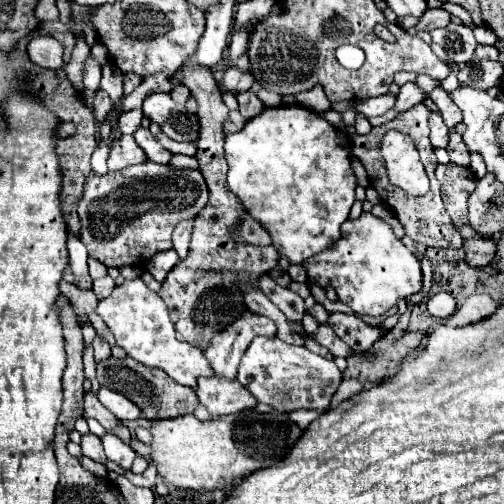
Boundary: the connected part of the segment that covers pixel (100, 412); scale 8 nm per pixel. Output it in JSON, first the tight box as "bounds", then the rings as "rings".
{"bounds":[84,392,122,430],"rings":[[[86,392],[86,396],[84,396],[84,418],[96,418],[106,430],[112,430],[112,428],[120,428],[122,426],[122,422],[116,418],[116,416],[112,416],[98,400],[96,400],[96,396],[92,394],[92,392]]]}

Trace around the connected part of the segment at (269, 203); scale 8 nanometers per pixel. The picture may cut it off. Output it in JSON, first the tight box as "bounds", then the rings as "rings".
{"bounds":[224,106,356,264],"rings":[[[304,106],[266,108],[260,116],[248,120],[246,126],[240,132],[226,136],[224,150],[226,150],[226,160],[228,160],[228,166],[230,166],[230,170],[228,170],[228,190],[238,198],[238,202],[242,204],[242,208],[270,234],[270,238],[272,238],[272,244],[270,246],[274,246],[280,256],[286,256],[290,260],[290,264],[302,264],[310,256],[320,254],[320,252],[332,248],[340,240],[340,226],[342,226],[344,220],[348,220],[350,208],[354,204],[354,188],[356,188],[356,176],[354,176],[352,166],[350,166],[350,156],[352,156],[350,154],[350,148],[352,146],[350,146],[350,140],[348,140],[346,134],[340,134],[320,114],[316,114],[314,110],[308,110]]]}

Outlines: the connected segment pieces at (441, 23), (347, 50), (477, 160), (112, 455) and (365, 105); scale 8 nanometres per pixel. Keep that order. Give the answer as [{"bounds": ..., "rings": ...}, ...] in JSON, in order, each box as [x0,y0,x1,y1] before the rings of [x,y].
[{"bounds":[414,8,450,32],"rings":[[[436,8],[436,10],[426,10],[414,28],[430,32],[434,28],[448,26],[448,22],[450,22],[450,14],[446,10],[442,10],[442,8]]]},{"bounds":[336,44,364,70],"rings":[[[342,44],[336,50],[336,60],[348,70],[358,70],[364,64],[364,52],[354,44]]]},{"bounds":[470,154,486,178],"rings":[[[470,154],[470,170],[474,172],[474,176],[476,178],[480,178],[480,176],[484,176],[486,174],[486,164],[484,164],[484,160],[482,160],[482,156],[480,154]]]},{"bounds":[100,432,136,470],"rings":[[[110,432],[104,434],[104,436],[100,436],[100,440],[102,440],[102,446],[104,446],[104,450],[106,450],[108,460],[112,460],[112,462],[120,464],[122,468],[130,470],[132,460],[136,458],[136,452],[134,452],[128,444],[124,444],[118,436],[114,436],[114,434],[110,434]]]},{"bounds":[352,94,394,116],"rings":[[[384,94],[384,96],[352,102],[352,106],[356,108],[356,112],[360,112],[364,116],[380,116],[380,114],[388,112],[392,108],[392,104],[394,104],[394,96],[392,94]]]}]

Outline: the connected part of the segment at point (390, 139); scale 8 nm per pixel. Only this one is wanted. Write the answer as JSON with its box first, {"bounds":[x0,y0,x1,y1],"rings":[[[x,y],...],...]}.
{"bounds":[382,132,428,196],"rings":[[[388,132],[382,140],[382,152],[388,176],[394,184],[414,196],[422,196],[424,192],[428,192],[428,176],[418,158],[416,146],[412,146],[408,136],[400,132]]]}

